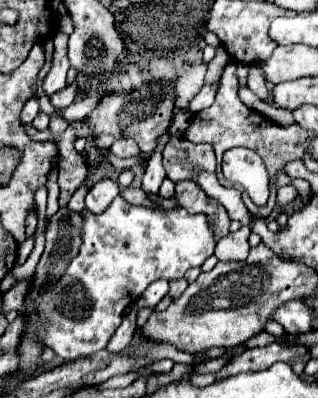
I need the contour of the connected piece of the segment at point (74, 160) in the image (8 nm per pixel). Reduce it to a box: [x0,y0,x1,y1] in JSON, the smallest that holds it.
[56,126,88,208]

